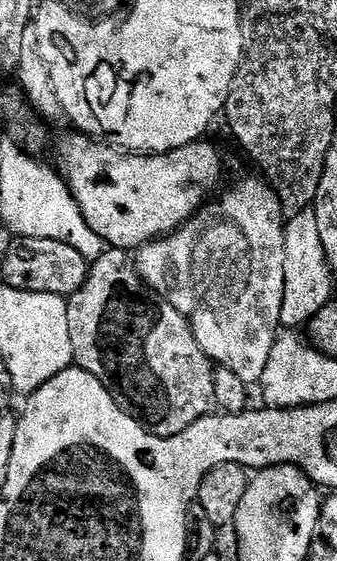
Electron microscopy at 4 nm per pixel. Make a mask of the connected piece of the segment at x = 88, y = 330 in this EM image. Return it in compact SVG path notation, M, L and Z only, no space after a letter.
M115 248L105 249L102 256L98 256L89 265L86 282L82 284L82 288L78 288L78 292L74 292L68 299L68 323L70 324L70 344L72 345L72 357L75 365L81 370L90 372L90 376L94 376L101 382L110 392L110 396L117 402L128 415L136 421L137 424L144 427L154 436L159 438L169 438L170 436L178 436L182 432L186 432L186 428L190 428L190 424L194 424L198 420L209 417L217 409L216 397L214 396L214 366L209 362L206 352L202 352L202 348L198 344L198 340L194 336L191 324L184 319L182 312L178 312L178 308L174 308L174 304L170 304L164 298L159 298L149 290L144 281L140 279L140 273L136 270L136 264L133 255L127 250L117 250Z

